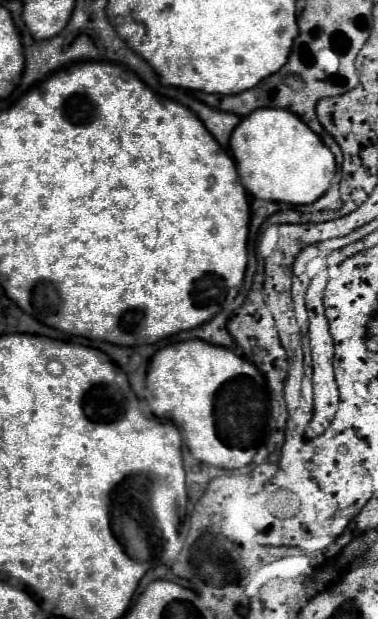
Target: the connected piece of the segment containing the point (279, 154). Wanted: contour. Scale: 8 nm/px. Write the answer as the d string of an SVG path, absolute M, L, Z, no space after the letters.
M256 109L256 111L252 111L232 131L230 149L232 149L232 157L236 161L242 185L246 187L246 191L250 195L254 195L256 199L264 199L264 201L282 201L282 203L290 203L290 205L314 203L332 185L334 171L336 171L334 155L328 149L328 145L324 145L322 138L316 135L298 115L294 115L286 109Z

